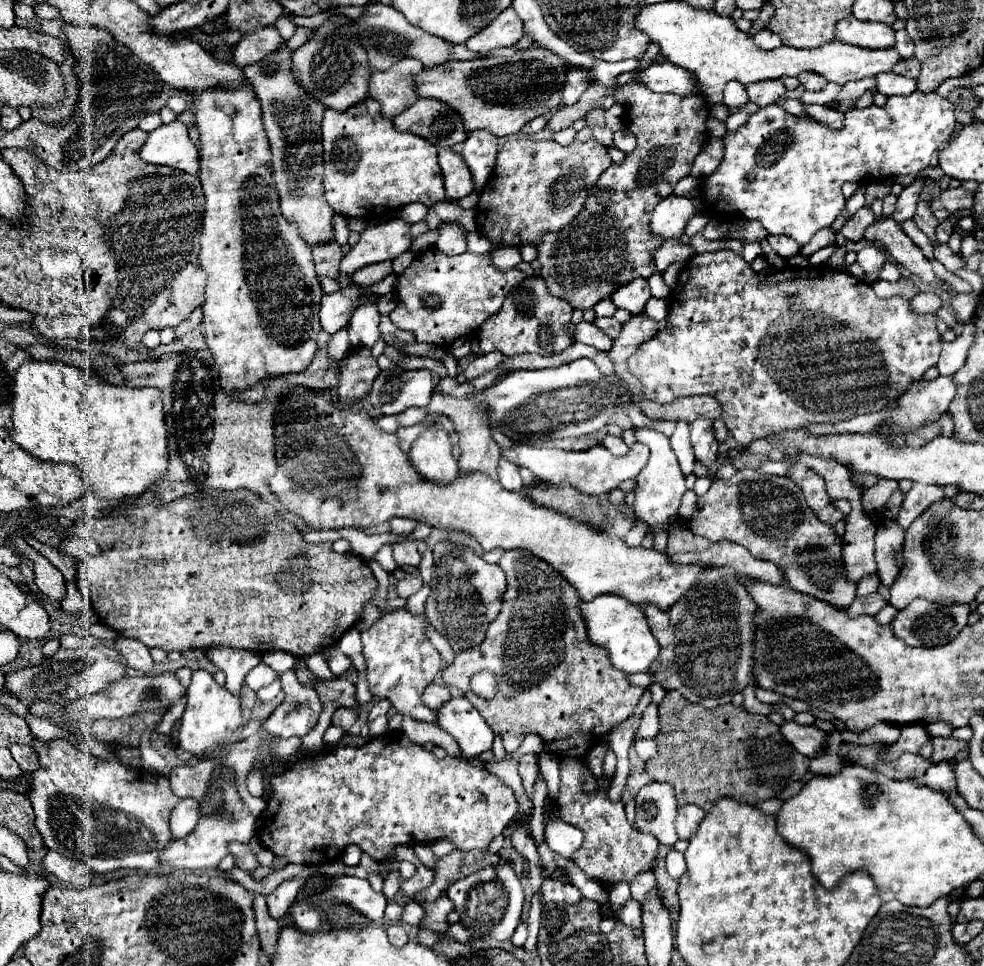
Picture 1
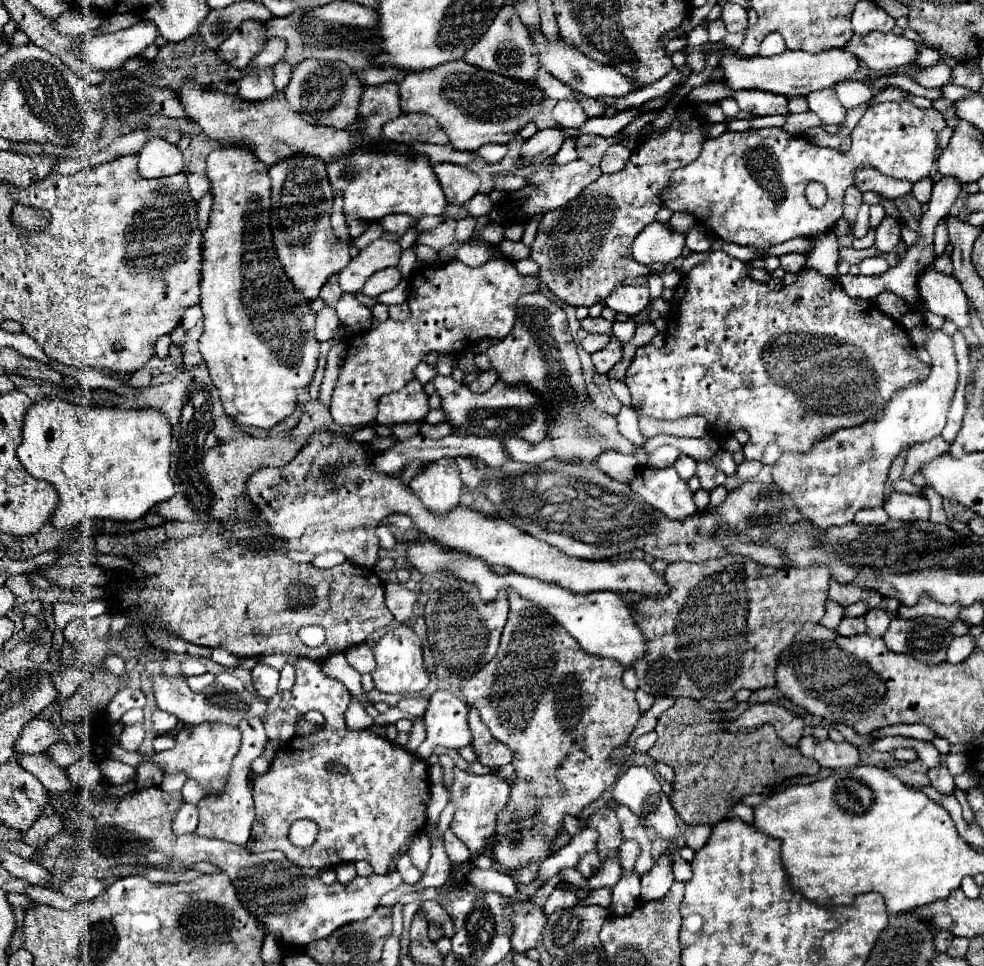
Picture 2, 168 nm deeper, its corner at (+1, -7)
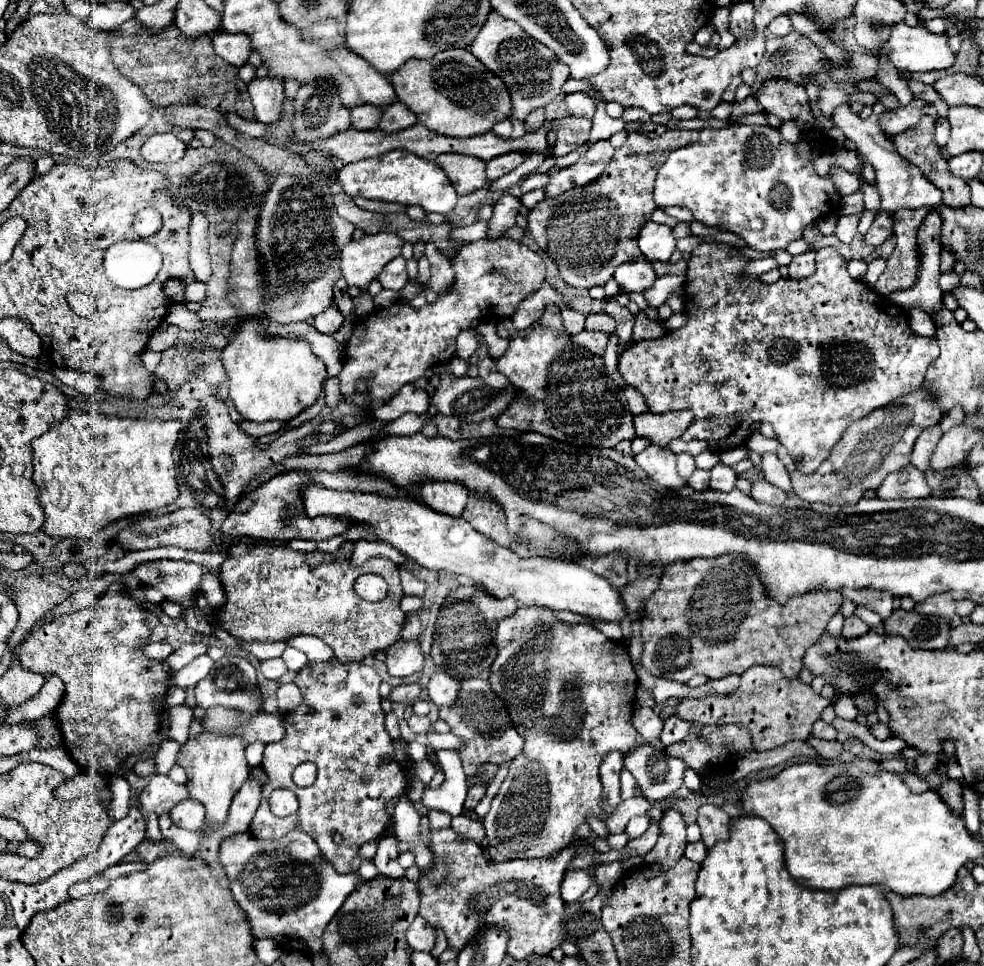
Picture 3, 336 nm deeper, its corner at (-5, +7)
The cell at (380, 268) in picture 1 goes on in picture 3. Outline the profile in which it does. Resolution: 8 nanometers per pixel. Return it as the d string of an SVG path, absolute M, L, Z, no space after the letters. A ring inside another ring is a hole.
M404 257L392 259L392 261L382 269L382 273L378 275L378 281L382 283L384 289L400 291L400 289L408 283L408 273L406 273L406 261L404 261Z

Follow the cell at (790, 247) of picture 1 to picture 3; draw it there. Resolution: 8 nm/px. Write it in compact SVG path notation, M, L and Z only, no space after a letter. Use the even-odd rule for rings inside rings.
M814 251L796 255L796 257L792 259L792 263L788 265L788 269L790 269L790 279L806 279L806 277L810 277L810 275L816 271Z

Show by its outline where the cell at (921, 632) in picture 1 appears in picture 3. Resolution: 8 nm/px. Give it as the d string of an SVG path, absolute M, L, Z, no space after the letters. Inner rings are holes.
M896 609L886 621L886 635L902 635L916 649L946 649L950 625L942 617Z

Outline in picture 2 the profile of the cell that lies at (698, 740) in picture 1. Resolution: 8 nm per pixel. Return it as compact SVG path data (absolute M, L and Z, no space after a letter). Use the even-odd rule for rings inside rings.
M676 699L676 703L658 719L656 733L658 741L648 751L648 755L654 761L662 761L674 769L674 781L672 781L672 793L670 801L676 813L682 817L688 825L716 825L718 821L726 819L734 805L742 801L746 795L754 793L768 793L774 787L780 787L786 779L792 779L796 775L816 775L820 765L814 759L806 759L800 755L800 751L790 745L786 745L774 731L772 725L760 725L756 729L748 731L728 731L726 727L730 721L724 717L724 711L708 711L700 707L694 699Z

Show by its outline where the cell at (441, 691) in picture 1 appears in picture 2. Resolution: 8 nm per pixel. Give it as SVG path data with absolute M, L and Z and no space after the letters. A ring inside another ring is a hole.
M416 695L416 697L404 697L398 707L408 715L408 717L422 717L426 711L426 703L430 703L430 697Z

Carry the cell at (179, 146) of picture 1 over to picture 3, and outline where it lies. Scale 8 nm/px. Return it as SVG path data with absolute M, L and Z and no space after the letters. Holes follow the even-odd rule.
M174 133L152 135L140 147L142 159L144 161L154 161L154 163L176 163L184 157L184 153L186 153L186 143L180 141Z

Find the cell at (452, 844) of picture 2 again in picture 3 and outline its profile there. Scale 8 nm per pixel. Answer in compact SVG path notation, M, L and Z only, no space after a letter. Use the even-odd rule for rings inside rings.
M486 679L462 681L460 697L452 705L438 709L438 717L442 721L446 721L450 725L450 731L456 737L460 737L464 743L464 749L460 749L462 769L466 775L472 777L472 787L468 789L464 805L466 805L466 809L474 809L480 803L480 799L486 795L486 789L488 789L488 785L478 779L480 767L486 763L494 763L494 765L510 763L522 751L524 739L516 733L516 729L508 717L508 709L504 705L504 701L500 697L496 697L496 693L490 689Z

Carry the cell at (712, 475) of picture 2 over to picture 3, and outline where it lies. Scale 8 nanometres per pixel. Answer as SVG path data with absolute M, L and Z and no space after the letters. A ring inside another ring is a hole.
M718 463L714 465L714 469L710 471L712 479L710 479L710 487L716 489L716 491L732 491L734 485L736 485L736 479L738 475L734 473L732 467L724 465L724 463Z

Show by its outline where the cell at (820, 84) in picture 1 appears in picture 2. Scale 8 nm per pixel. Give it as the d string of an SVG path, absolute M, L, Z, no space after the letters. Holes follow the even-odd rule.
M822 89L822 91L812 91L806 95L810 109L822 119L822 123L842 123L846 109L840 105L836 91L834 89Z

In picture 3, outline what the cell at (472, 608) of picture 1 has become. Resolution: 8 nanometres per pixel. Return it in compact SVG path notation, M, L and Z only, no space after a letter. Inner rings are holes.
M460 587L452 591L446 597L444 607L440 609L436 621L436 633L430 651L434 665L442 667L450 677L456 677L458 681L470 677L488 677L488 669L496 659L496 645L492 643L498 621L502 617L510 617L516 609L518 609L516 601L494 599L476 587Z

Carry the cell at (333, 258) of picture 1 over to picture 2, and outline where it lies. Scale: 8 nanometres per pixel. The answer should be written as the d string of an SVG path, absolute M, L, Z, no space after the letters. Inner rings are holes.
M332 275L332 277L324 283L324 287L322 287L322 291L320 291L320 299L324 299L326 305L334 307L336 301L340 299L340 295L342 295L342 289L340 289L340 285L338 285L338 277Z

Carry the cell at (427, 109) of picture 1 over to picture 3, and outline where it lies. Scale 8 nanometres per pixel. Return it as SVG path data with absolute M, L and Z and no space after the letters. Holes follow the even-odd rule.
M398 101L398 103L394 103L390 109L384 111L378 129L384 131L384 133L396 133L396 131L408 129L408 127L414 125L414 123L416 123L416 115L414 115L406 105L402 105L402 103Z

